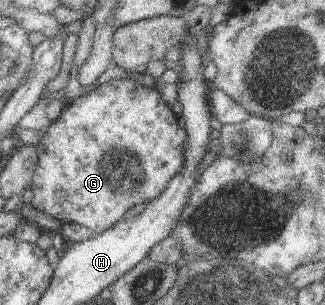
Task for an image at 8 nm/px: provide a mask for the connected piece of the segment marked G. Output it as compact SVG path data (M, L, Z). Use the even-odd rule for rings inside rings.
M127 78L112 79L99 85L91 92L83 94L73 101L66 102L60 116L51 122L48 130L46 130L46 134L42 135L36 146L39 159L37 160L37 167L34 171L33 179L31 180L30 187L33 192L33 199L30 203L36 211L40 210L40 212L44 212L44 214L48 214L48 216L52 216L52 218L57 218L62 223L82 225L94 232L95 235L104 232L107 228L113 227L114 224L122 219L122 215L129 208L136 206L136 204L150 202L158 198L164 190L168 188L172 177L177 175L178 171L182 168L185 157L183 142L186 140L187 134L183 128L178 126L178 119L179 117L174 114L171 106L162 98L161 92L158 89L142 85L139 82ZM58 190L66 192L66 200L62 203L56 201L55 194L58 194Z

